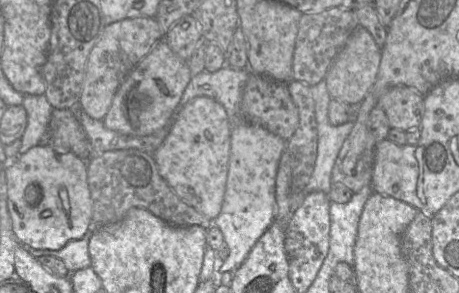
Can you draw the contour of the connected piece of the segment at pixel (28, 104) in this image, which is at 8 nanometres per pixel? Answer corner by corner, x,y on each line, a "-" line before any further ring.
24,95
23,108
27,114
27,126
21,137
19,153
26,153
30,148
41,144
46,138
53,107
43,95

